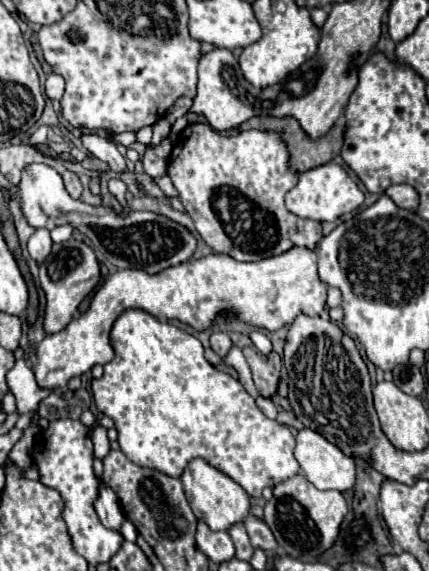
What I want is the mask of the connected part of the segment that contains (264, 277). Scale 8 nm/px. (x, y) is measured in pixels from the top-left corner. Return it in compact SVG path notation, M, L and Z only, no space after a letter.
M292 247L290 251L268 257L256 263L240 263L224 253L212 253L202 259L190 259L176 267L168 267L156 275L148 275L142 269L118 269L114 275L108 275L102 287L92 297L92 303L86 313L72 319L60 333L46 335L44 341L36 349L36 381L44 389L58 389L64 387L72 377L82 375L90 371L94 365L106 365L114 357L110 331L114 321L126 311L126 309L142 309L150 313L156 319L176 319L184 325L194 327L196 331L204 331L216 323L218 317L226 319L238 319L242 323L248 323L252 327L278 331L286 325L290 325L300 313L316 317L324 311L326 305L326 285L320 283L316 273L316 253L304 247Z

